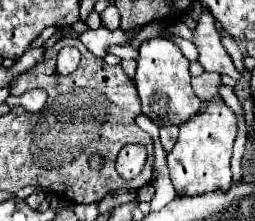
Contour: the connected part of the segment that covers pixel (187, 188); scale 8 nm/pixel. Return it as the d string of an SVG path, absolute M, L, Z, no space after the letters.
M203 73L191 79L191 87L197 97L207 103L207 111L203 115L191 117L187 123L179 127L179 139L171 153L167 153L167 167L171 183L177 195L195 195L195 193L227 193L233 185L231 181L231 149L237 135L237 119L233 111L225 105L219 95L221 77L219 73Z

